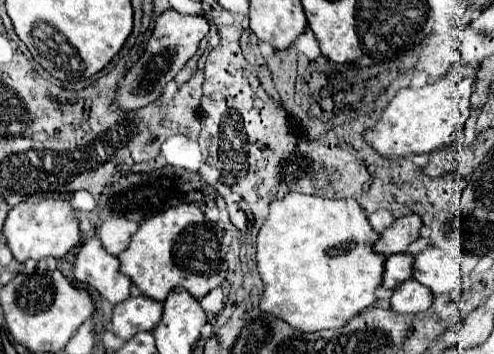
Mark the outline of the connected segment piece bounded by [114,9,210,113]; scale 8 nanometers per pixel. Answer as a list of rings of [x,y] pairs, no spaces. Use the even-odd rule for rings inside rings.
[[[172,9],[164,11],[156,19],[156,25],[154,25],[152,37],[148,39],[144,55],[130,71],[126,71],[124,79],[118,83],[116,95],[114,95],[114,111],[130,113],[130,111],[136,111],[136,107],[146,107],[154,103],[160,97],[164,85],[172,81],[174,75],[186,65],[186,61],[198,51],[198,45],[208,35],[208,29],[210,25],[202,15],[180,15]]]

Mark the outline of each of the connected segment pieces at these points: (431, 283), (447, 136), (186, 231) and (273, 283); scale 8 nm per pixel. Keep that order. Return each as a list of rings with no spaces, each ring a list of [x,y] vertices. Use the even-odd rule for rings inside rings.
[[[432,245],[414,255],[412,277],[430,287],[432,293],[460,291],[462,285],[460,265],[448,253]]]
[[[454,67],[442,79],[430,81],[420,89],[400,89],[396,97],[386,105],[372,129],[366,129],[366,143],[382,157],[408,157],[420,153],[432,153],[446,145],[463,141],[462,129],[470,115],[470,95],[476,79],[476,69]]]
[[[178,205],[146,219],[118,259],[120,271],[142,295],[164,301],[174,287],[186,289],[196,299],[218,287],[228,271],[224,255],[226,247],[218,241],[214,225],[204,219],[202,211],[196,205]]]
[[[290,193],[280,201],[272,201],[270,215],[256,239],[258,273],[264,281],[260,311],[286,321],[290,327],[296,327],[296,331],[314,333],[322,329],[340,329],[346,321],[376,301],[374,291],[382,283],[386,259],[372,251],[376,239],[378,233],[372,231],[366,213],[356,199],[326,199]]]

